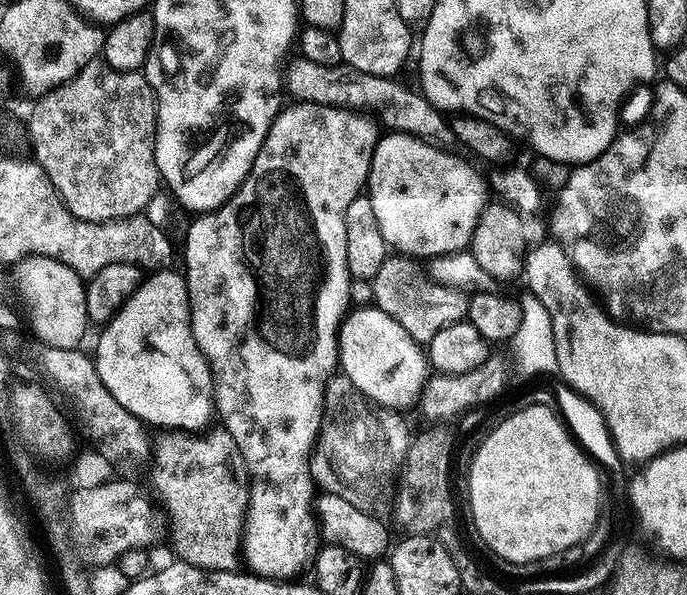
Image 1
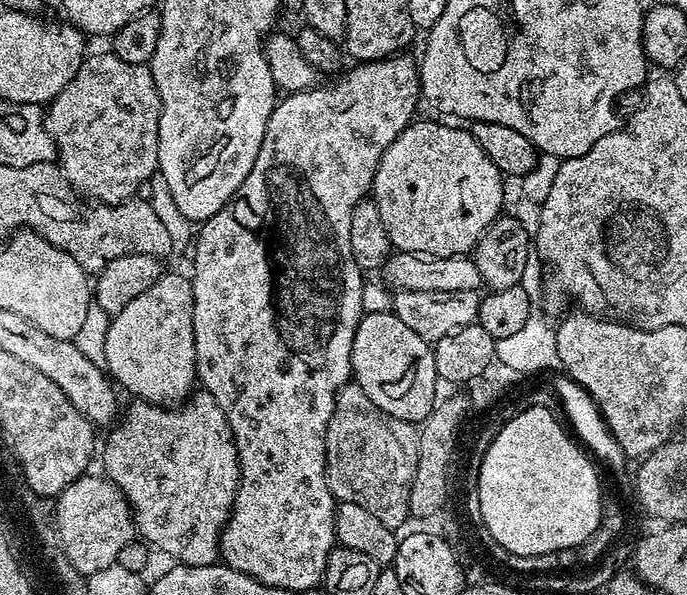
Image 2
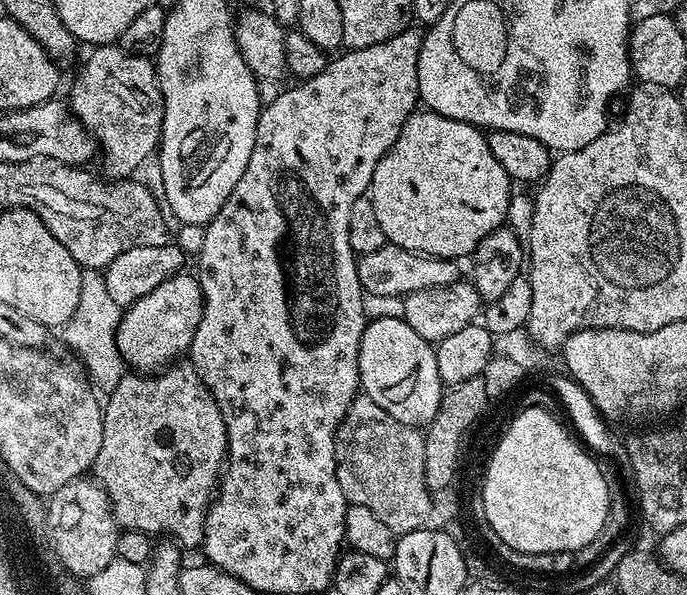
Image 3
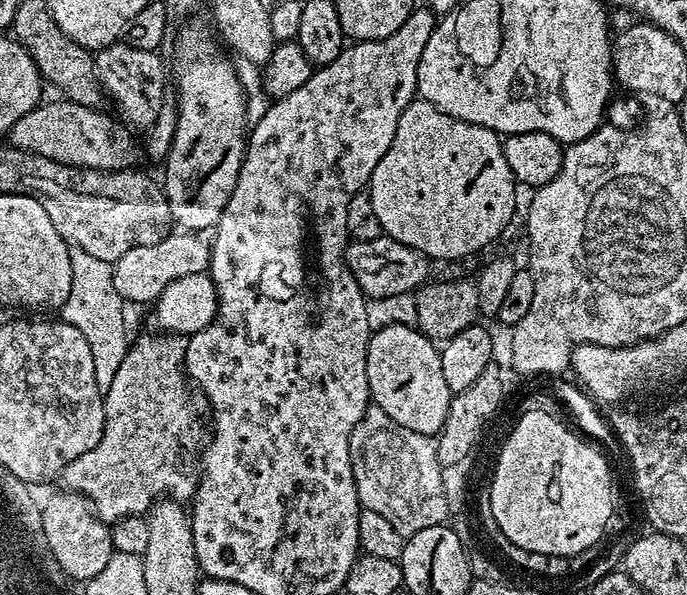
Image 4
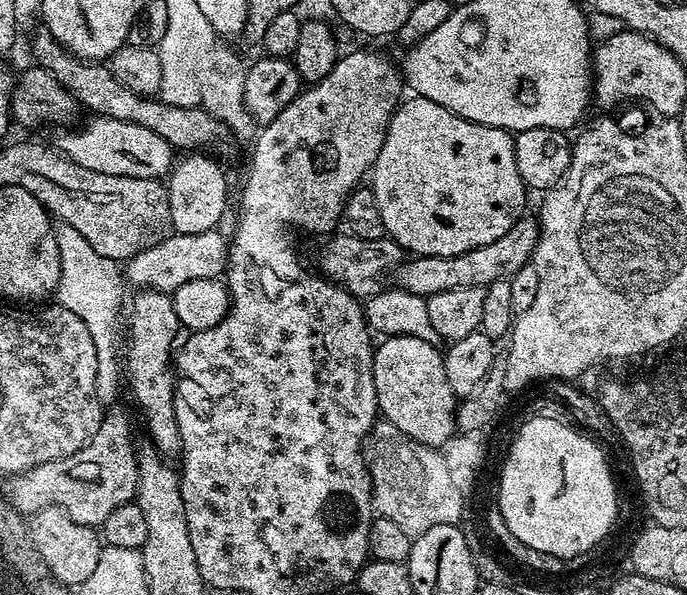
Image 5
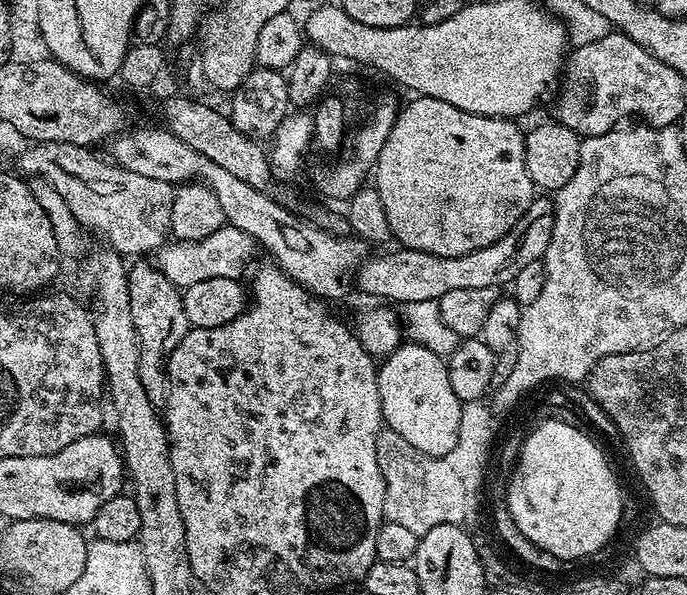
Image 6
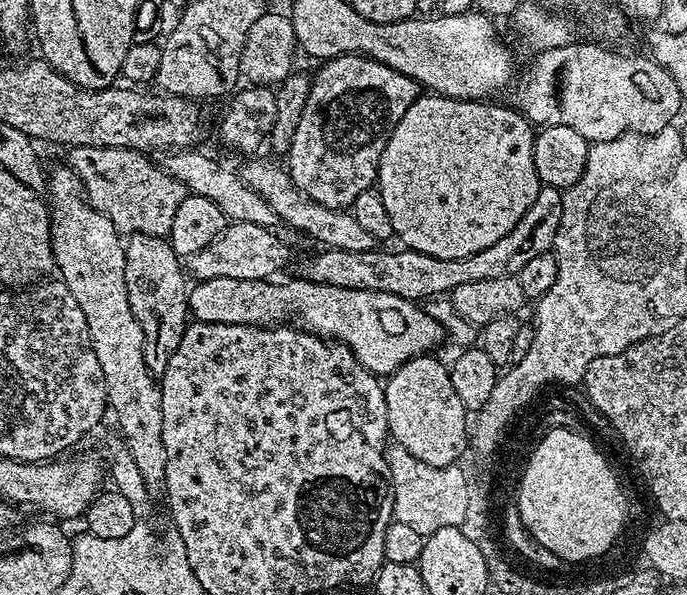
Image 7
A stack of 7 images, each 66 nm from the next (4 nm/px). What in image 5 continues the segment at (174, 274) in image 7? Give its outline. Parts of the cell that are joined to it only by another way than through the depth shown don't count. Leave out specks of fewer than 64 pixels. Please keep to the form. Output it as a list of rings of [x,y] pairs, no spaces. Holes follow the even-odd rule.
[[[140,290],[132,300],[132,341],[126,344],[126,388],[132,391],[132,400],[140,407],[148,423],[151,443],[161,453],[180,451],[178,422],[174,414],[176,405],[176,382],[174,379],[174,357],[188,341],[190,329],[174,310],[174,302],[167,292]]]

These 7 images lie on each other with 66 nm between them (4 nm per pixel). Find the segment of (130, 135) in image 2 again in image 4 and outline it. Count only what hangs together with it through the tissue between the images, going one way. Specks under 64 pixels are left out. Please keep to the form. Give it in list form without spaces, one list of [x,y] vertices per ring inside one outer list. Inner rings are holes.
[[[117,42],[95,53],[96,76],[100,87],[116,103],[119,119],[133,129],[148,130],[158,118],[159,108],[166,99],[164,64],[160,52],[134,50],[134,46]]]

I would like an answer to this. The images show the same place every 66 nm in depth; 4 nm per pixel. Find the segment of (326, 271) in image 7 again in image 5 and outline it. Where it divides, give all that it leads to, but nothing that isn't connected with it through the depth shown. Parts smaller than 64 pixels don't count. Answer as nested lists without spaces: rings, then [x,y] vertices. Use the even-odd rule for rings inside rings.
[[[521,218],[498,242],[490,242],[486,246],[467,251],[456,256],[414,256],[405,259],[394,273],[397,287],[425,298],[443,290],[456,289],[458,286],[474,286],[484,288],[489,284],[512,277],[522,266],[526,266],[534,254],[536,243],[540,237],[539,219]]]

